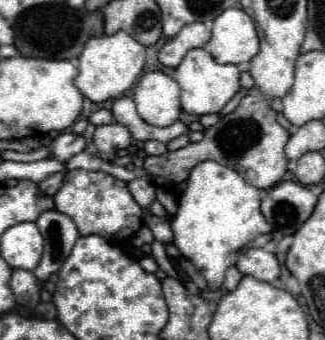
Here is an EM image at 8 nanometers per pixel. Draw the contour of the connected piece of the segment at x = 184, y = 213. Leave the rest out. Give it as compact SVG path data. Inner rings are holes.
M211 160L201 162L191 170L185 192L179 198L179 210L171 220L173 244L203 274L211 290L217 290L223 284L225 270L235 264L245 246L259 236L271 234L259 204L259 190L247 184L237 170Z

